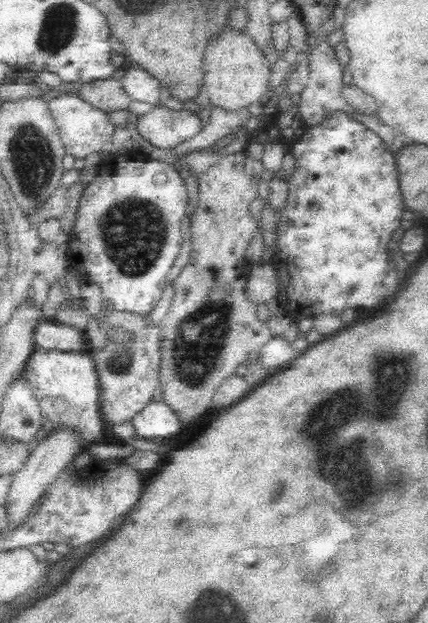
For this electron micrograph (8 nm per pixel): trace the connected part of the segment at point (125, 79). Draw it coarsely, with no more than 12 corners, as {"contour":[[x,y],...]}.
{"contour":[[134,65],[120,80],[133,100],[161,103],[163,82]]}

